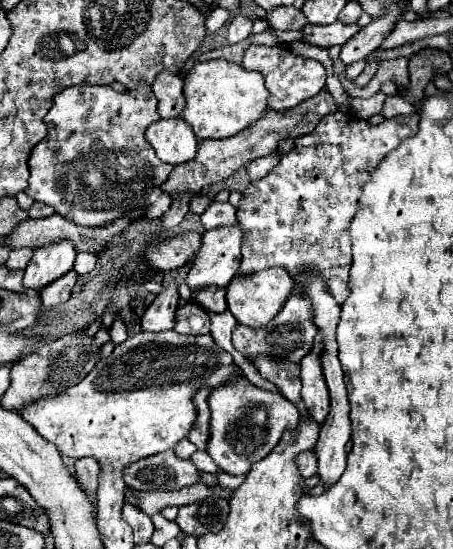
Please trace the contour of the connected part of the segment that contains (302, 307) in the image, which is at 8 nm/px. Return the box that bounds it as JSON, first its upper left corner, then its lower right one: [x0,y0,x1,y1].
[233,295,317,363]

